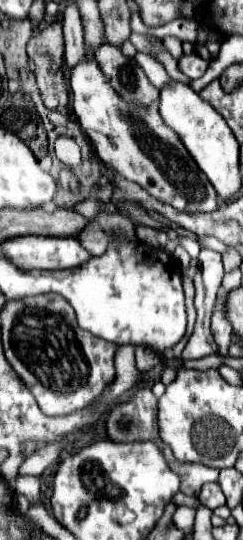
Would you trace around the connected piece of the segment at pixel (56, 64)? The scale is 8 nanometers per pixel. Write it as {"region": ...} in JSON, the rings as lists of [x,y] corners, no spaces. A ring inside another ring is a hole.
{"region":[[[55,21],[41,29],[31,39],[29,51],[35,53],[35,77],[41,89],[41,97],[49,109],[57,109],[63,101],[67,105],[69,91],[63,77],[63,31],[61,23]]]}

